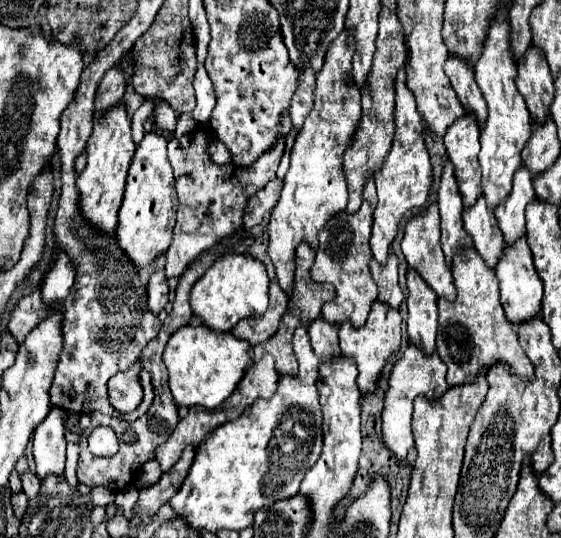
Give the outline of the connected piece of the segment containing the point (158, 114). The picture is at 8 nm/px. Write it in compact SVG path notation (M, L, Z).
M156 98L154 100L154 110L152 110L152 122L154 122L154 126L160 128L160 130L172 132L176 120L178 120L178 116L174 116L174 110L166 102Z

